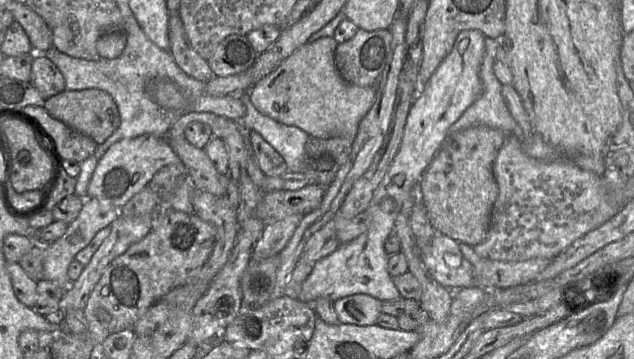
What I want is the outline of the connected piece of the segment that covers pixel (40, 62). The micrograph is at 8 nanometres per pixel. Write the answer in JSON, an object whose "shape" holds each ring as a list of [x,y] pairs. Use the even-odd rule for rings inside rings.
{"shape":[[[35,54],[31,70],[31,83],[46,99],[66,89],[65,79],[59,68],[42,54]]]}

